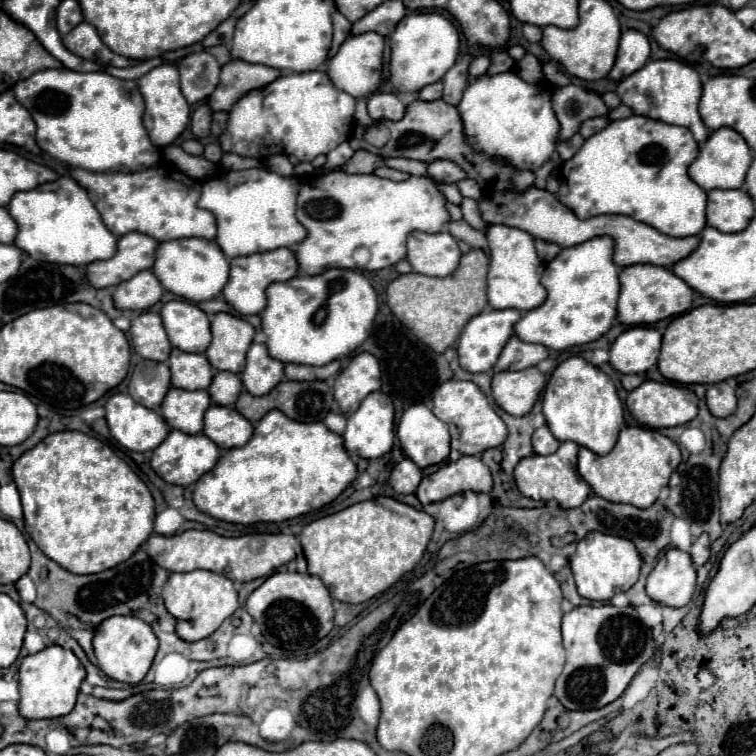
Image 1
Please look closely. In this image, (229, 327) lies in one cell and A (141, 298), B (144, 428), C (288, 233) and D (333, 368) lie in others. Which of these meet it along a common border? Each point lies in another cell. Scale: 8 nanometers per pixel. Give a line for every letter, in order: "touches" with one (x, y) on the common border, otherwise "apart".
A: apart
B: apart
C: apart
D: apart

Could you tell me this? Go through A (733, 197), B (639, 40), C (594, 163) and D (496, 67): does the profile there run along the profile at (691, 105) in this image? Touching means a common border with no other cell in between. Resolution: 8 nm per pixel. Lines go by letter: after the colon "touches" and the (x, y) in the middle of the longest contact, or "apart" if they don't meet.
A: apart
B: touches (634, 71)
C: touches (670, 124)
D: apart

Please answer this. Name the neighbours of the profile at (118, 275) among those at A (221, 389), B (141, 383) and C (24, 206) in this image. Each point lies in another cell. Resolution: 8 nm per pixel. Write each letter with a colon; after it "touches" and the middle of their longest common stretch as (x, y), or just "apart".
A: apart
B: apart
C: touches (106, 258)

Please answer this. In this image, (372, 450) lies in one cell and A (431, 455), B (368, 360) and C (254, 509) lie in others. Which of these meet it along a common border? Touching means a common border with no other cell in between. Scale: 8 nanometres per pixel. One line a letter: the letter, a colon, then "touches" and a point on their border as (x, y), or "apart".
A: touches (394, 428)
B: touches (362, 400)
C: touches (344, 446)

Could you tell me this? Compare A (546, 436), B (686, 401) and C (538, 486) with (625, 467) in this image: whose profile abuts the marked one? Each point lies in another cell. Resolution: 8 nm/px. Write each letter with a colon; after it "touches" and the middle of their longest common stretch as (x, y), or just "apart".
A: apart
B: touches (649, 428)
C: touches (580, 474)

